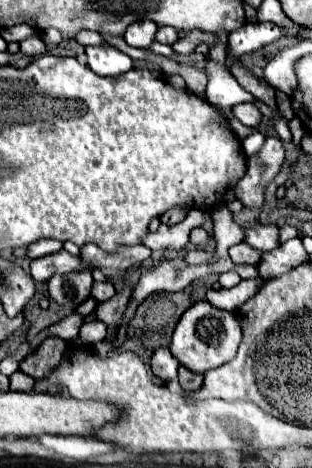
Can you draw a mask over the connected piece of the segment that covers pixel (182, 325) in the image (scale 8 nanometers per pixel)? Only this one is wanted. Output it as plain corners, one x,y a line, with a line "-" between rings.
196,302
182,314
182,318
174,330
174,336
172,336
170,352
188,370
204,374
216,366
230,362
236,356
240,338
242,338
240,326
232,312
218,310
210,302

